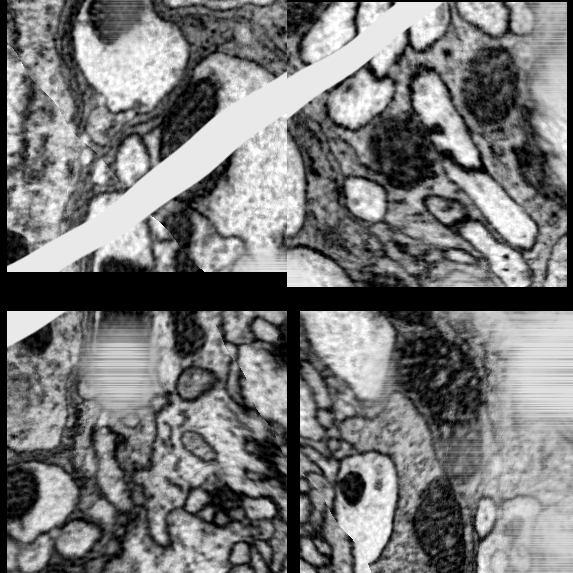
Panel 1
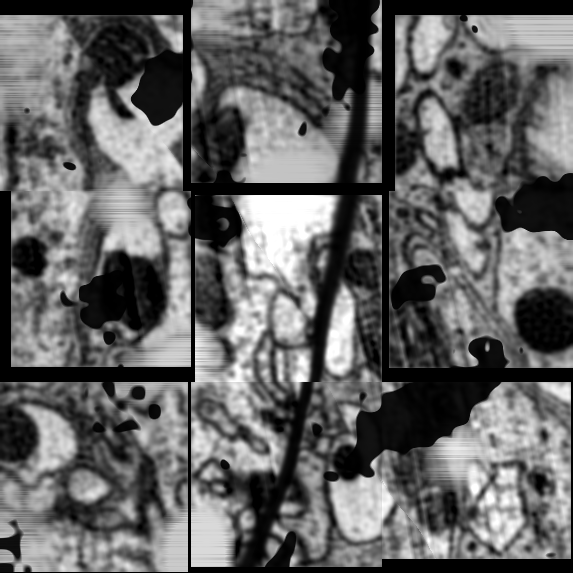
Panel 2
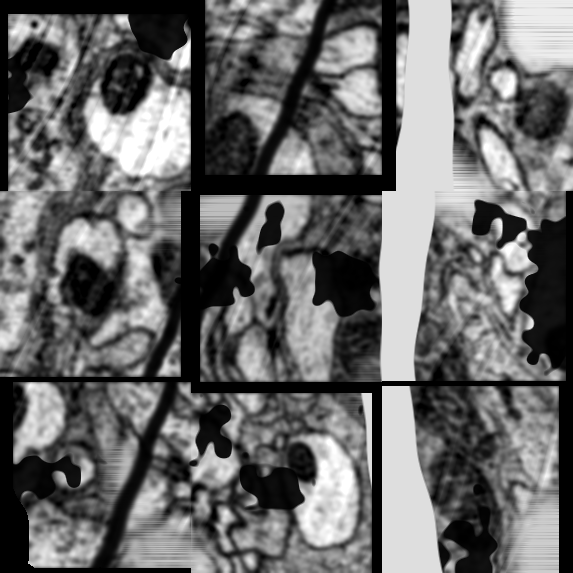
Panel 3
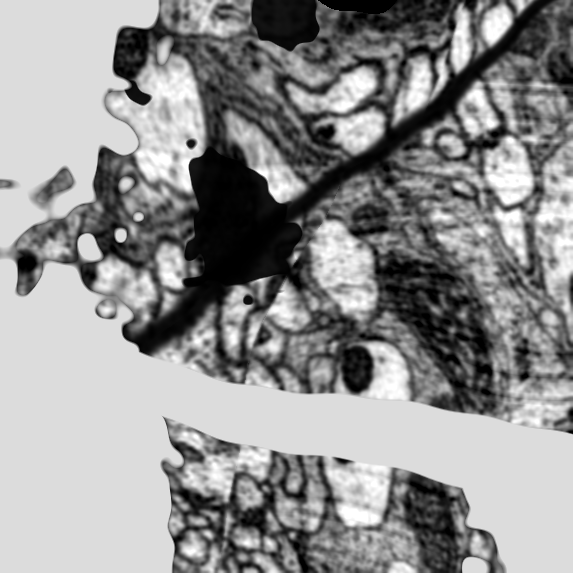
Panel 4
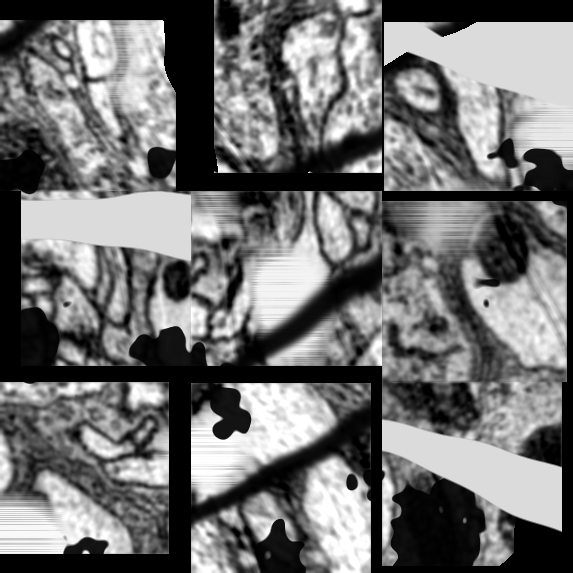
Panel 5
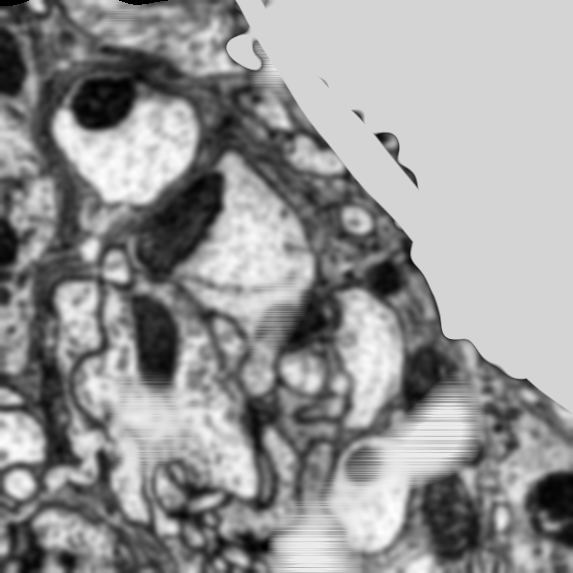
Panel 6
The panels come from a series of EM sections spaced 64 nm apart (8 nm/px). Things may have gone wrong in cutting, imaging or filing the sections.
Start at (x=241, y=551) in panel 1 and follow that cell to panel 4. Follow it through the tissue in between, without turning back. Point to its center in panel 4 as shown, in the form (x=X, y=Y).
(x=195, y=520)

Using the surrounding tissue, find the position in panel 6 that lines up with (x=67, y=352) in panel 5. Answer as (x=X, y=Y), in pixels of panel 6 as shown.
(x=228, y=558)

